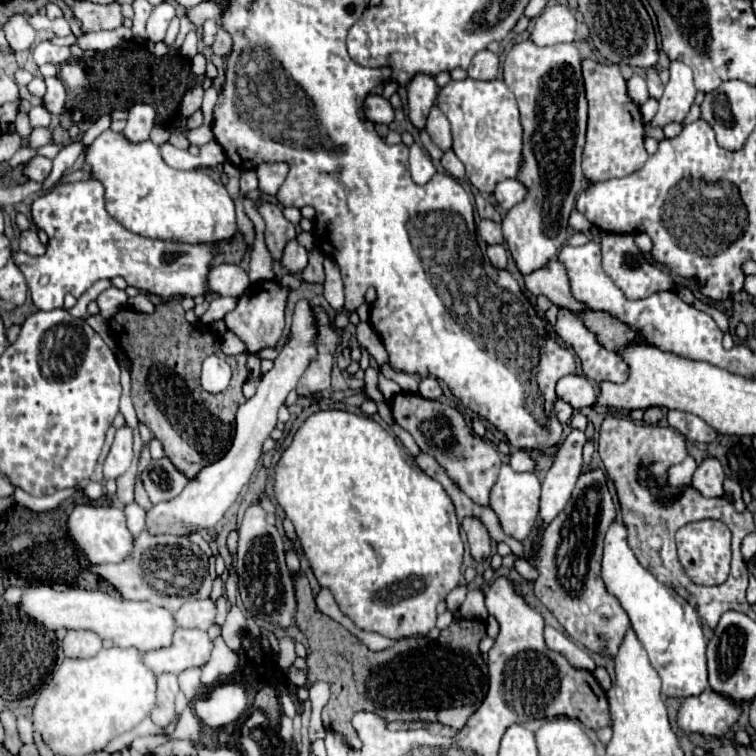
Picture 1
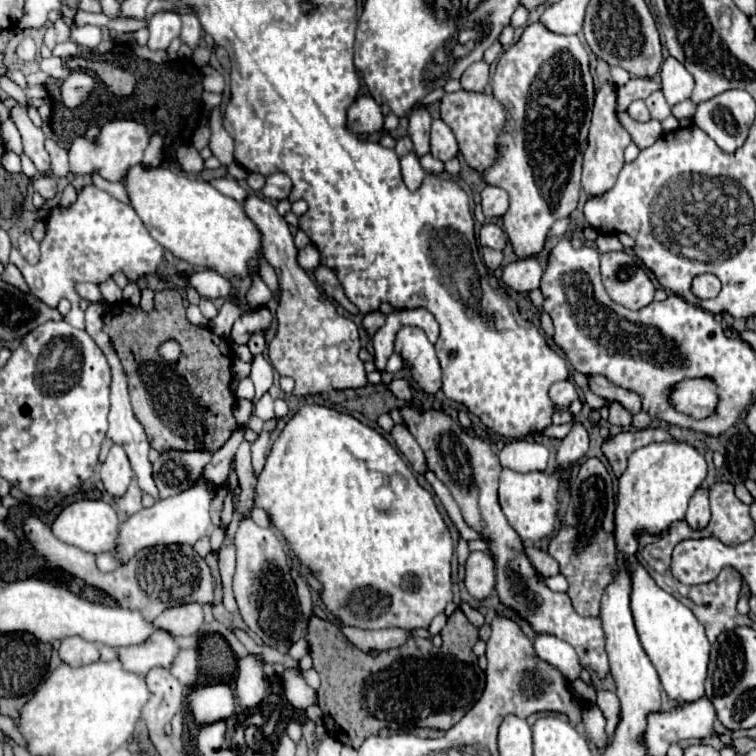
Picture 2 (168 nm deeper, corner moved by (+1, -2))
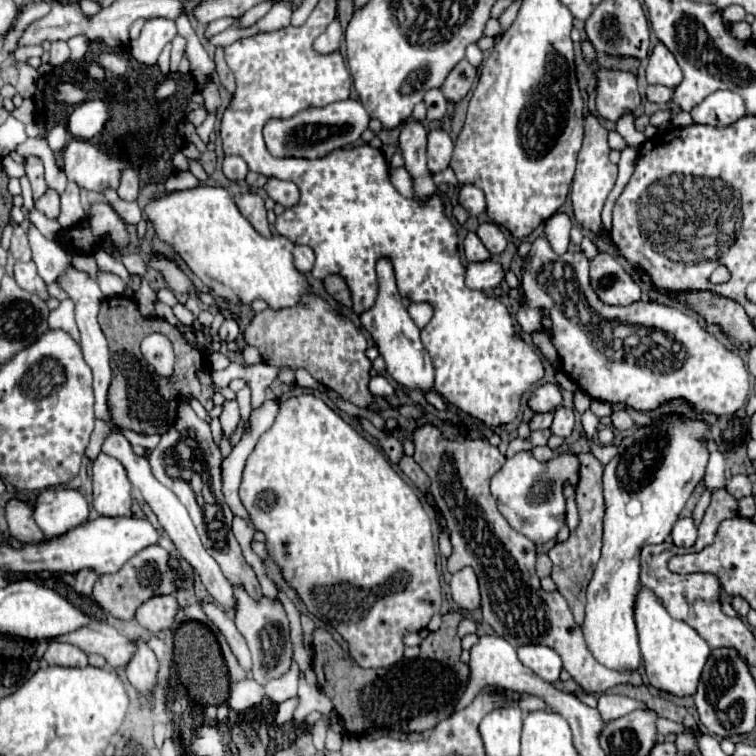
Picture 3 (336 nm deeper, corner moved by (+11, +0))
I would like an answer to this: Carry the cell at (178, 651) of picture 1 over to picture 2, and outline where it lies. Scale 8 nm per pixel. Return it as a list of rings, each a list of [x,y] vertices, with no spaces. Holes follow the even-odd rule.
[[[157,630],[147,644],[117,650],[119,658],[123,660],[123,668],[129,672],[139,672],[141,676],[153,668],[171,668],[179,652],[179,642],[167,630]]]

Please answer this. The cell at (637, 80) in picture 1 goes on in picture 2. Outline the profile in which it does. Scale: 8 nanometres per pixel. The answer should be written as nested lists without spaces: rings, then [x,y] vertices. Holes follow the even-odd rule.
[[[633,100],[633,102],[629,104],[629,108],[627,108],[627,114],[629,114],[631,118],[635,118],[635,120],[641,120],[641,122],[645,122],[645,120],[651,118],[643,100]]]

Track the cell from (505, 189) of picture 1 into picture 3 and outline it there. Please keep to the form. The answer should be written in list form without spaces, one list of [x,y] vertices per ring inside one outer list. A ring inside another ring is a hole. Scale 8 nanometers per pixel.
[[[461,186],[459,204],[469,212],[469,216],[477,216],[485,210],[485,194],[475,186]]]

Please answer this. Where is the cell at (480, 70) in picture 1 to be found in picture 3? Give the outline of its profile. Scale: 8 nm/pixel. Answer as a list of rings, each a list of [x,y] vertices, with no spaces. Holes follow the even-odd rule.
[[[461,60],[451,72],[449,76],[445,78],[443,86],[441,86],[441,92],[443,96],[449,100],[449,102],[459,102],[467,96],[467,92],[471,90],[473,82],[475,82],[475,76],[477,76],[477,70],[467,62],[467,60]]]

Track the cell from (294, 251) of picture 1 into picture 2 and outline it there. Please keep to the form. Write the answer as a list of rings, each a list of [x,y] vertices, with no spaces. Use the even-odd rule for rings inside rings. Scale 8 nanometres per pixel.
[[[307,244],[305,248],[301,248],[299,254],[297,254],[297,262],[299,262],[299,266],[305,272],[311,274],[319,266],[319,252],[317,252],[317,248],[313,244]]]

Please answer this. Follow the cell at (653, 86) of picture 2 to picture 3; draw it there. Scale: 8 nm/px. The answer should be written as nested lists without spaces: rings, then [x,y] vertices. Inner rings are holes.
[[[599,68],[597,78],[597,112],[601,118],[617,122],[623,114],[635,112],[641,104],[637,78],[633,72]]]

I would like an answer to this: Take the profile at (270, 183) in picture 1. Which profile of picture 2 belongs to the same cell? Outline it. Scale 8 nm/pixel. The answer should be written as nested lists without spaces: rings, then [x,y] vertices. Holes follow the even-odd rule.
[[[275,172],[275,174],[267,176],[267,182],[265,182],[261,194],[269,200],[285,200],[289,196],[289,190],[291,190],[289,176],[285,176],[283,172]]]

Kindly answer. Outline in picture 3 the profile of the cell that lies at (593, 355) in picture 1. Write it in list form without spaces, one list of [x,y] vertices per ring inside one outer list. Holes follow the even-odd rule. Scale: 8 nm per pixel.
[[[535,238],[535,240],[531,242],[531,252],[529,252],[529,256],[527,256],[527,260],[525,260],[525,266],[523,266],[521,290],[523,290],[523,298],[525,298],[525,302],[523,302],[523,304],[519,306],[519,310],[517,310],[517,322],[519,322],[521,330],[523,330],[525,334],[535,334],[535,332],[545,332],[545,334],[547,334],[547,330],[545,330],[545,326],[543,326],[543,310],[547,308],[547,310],[549,310],[549,318],[551,318],[551,334],[549,334],[549,338],[551,338],[551,342],[553,342],[553,346],[555,346],[555,350],[557,350],[557,354],[559,354],[559,358],[561,358],[561,370],[563,370],[585,394],[589,394],[589,396],[595,398],[595,400],[603,400],[603,402],[609,402],[609,404],[625,404],[625,406],[629,406],[629,408],[633,408],[633,410],[653,410],[653,408],[661,406],[661,404],[667,402],[667,400],[685,398],[697,412],[711,412],[711,414],[717,414],[717,416],[721,416],[721,414],[733,414],[733,412],[737,412],[737,410],[747,402],[747,396],[749,396],[749,372],[747,372],[747,368],[745,368],[745,364],[743,364],[743,360],[739,358],[737,352],[727,350],[721,342],[717,342],[717,340],[699,324],[699,320],[697,320],[693,314],[687,314],[687,312],[683,312],[683,310],[679,310],[679,308],[675,308],[675,306],[657,304],[657,302],[635,302],[635,304],[631,304],[631,306],[607,306],[607,304],[603,304],[603,302],[597,298],[597,294],[593,292],[591,284],[589,284],[589,260],[587,260],[581,252],[565,252],[563,256],[557,256],[557,254],[551,250],[551,246],[549,246],[549,242],[547,242],[545,238]],[[593,316],[599,316],[599,318],[605,320],[605,322],[635,326],[635,334],[633,334],[631,338],[617,340],[617,338],[613,338],[613,332],[611,332],[611,330],[605,330],[605,328],[603,328],[603,324],[595,324],[595,322],[593,322]]]

